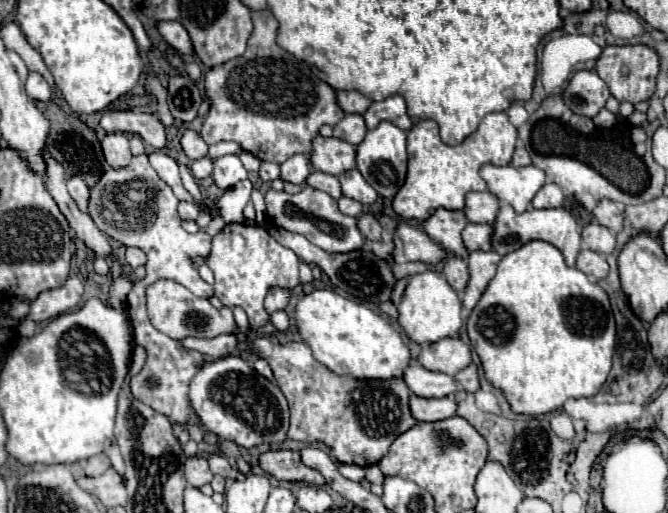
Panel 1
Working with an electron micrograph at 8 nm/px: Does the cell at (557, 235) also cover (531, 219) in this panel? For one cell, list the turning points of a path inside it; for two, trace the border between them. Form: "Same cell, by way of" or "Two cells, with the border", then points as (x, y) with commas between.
Same cell, by way of (545, 224)

